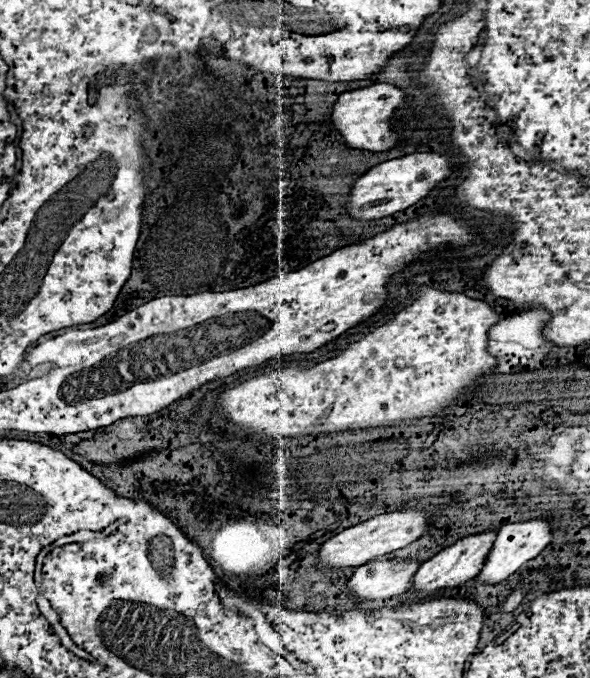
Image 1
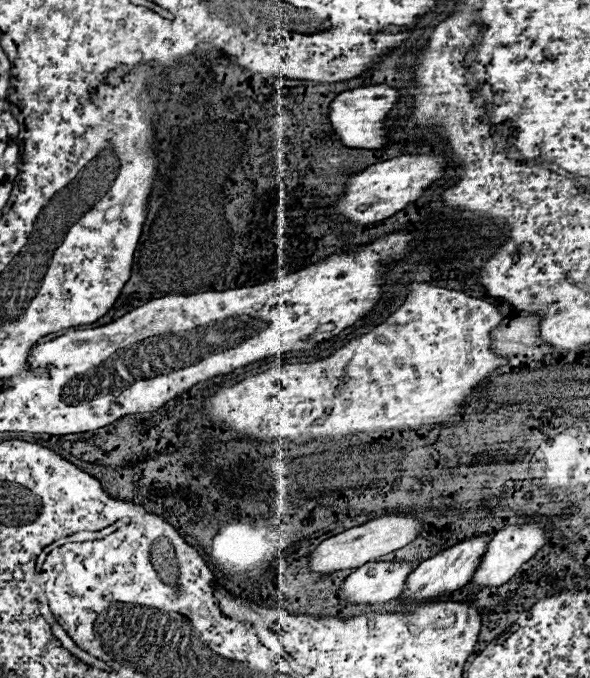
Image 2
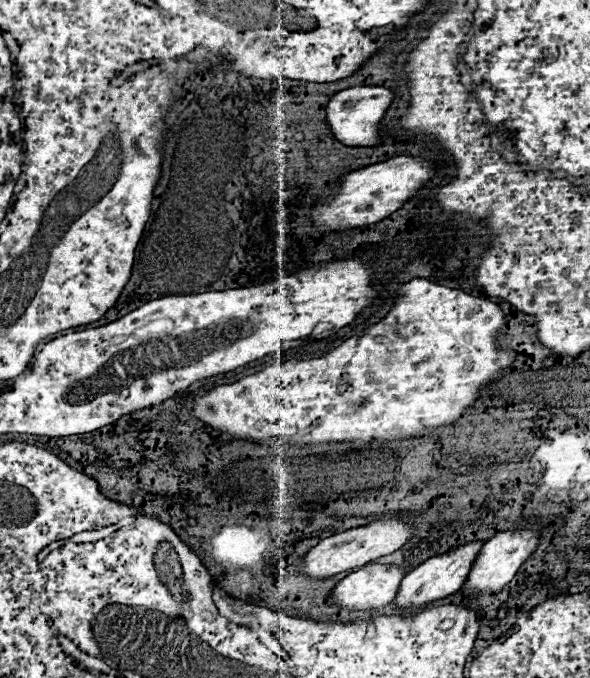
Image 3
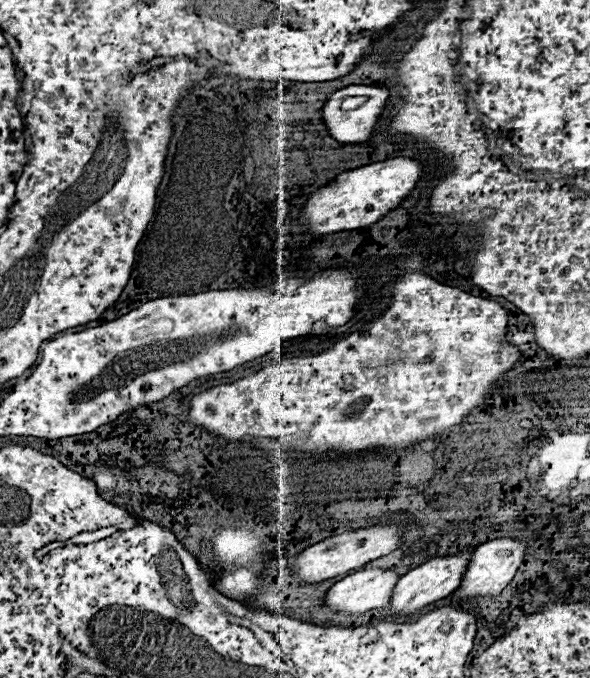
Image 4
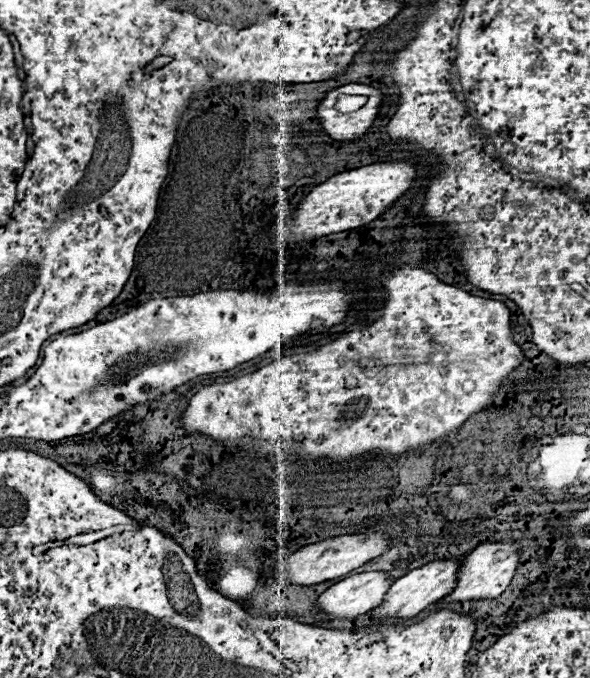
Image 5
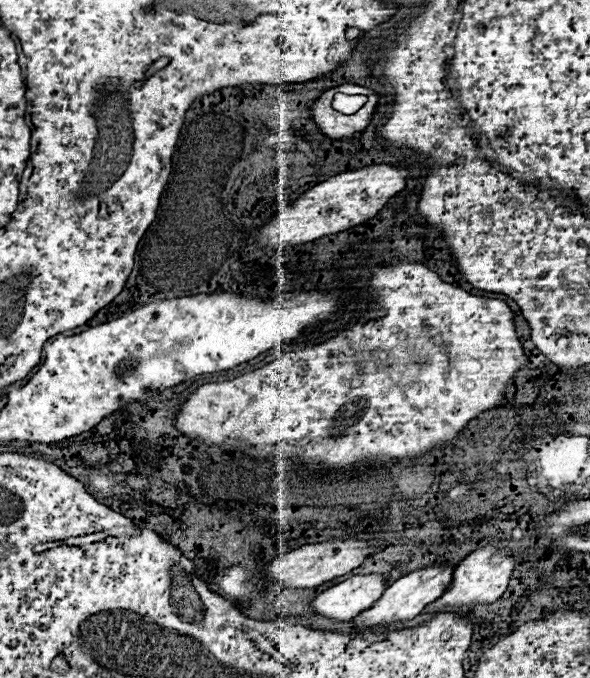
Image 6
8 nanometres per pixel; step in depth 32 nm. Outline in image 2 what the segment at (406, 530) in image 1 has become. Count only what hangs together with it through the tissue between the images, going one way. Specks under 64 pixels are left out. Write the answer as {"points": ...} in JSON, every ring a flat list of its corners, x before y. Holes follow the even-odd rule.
{"points":[[392,514,392,516,374,518,368,524,348,528,332,538,320,542,308,556,308,568,310,568,310,572,320,574,320,576,326,576,326,574,338,572,338,570,346,570,346,568,352,568,352,570,360,568,366,562,374,562,376,558,396,552,398,548,406,546,408,542,412,542,418,536,420,528,422,528,422,522,414,514,406,514,406,516]]}

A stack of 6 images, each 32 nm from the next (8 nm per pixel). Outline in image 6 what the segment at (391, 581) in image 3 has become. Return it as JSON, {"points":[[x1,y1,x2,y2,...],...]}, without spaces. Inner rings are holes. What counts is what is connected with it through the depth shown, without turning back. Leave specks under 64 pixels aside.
{"points":[[376,574,354,576,318,594,310,602,310,608,328,620,352,620,354,614,378,600,384,590,386,584]]}

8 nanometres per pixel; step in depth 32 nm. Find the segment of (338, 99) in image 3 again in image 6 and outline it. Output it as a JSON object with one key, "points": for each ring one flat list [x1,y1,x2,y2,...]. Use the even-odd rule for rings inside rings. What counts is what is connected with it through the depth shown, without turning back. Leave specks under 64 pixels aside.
{"points":[[348,82,348,84,334,86,334,88,328,88,326,92,322,92,322,96,308,110,310,110,310,120,318,126,318,130,322,134,326,134,334,140,342,140,342,138,352,138,354,132,362,132,368,126,376,104,378,104,378,96,372,90],[338,92,362,94,362,96,368,96,368,102,356,113,344,115,332,110,332,106,330,106,334,94,338,94]]}

